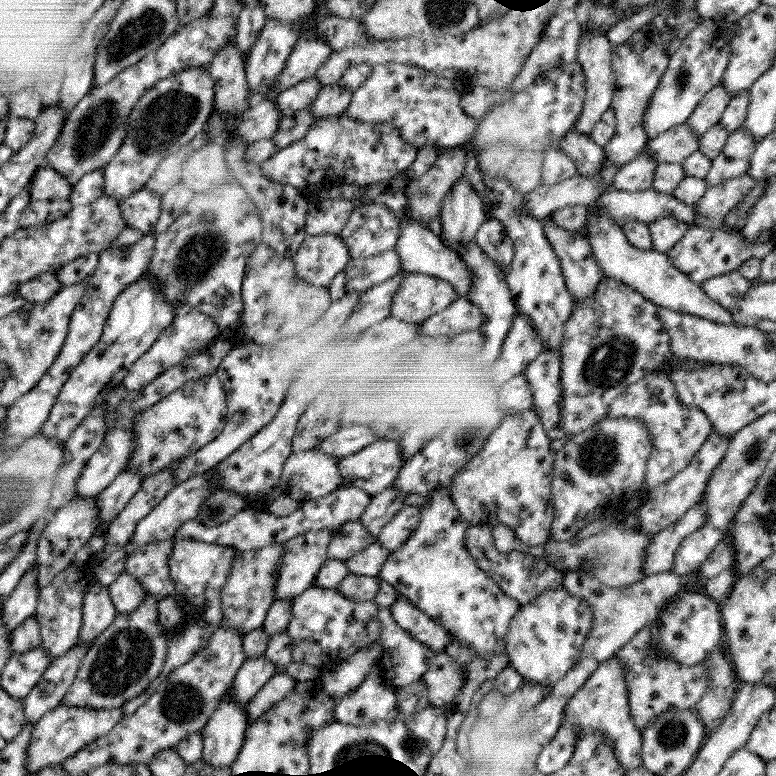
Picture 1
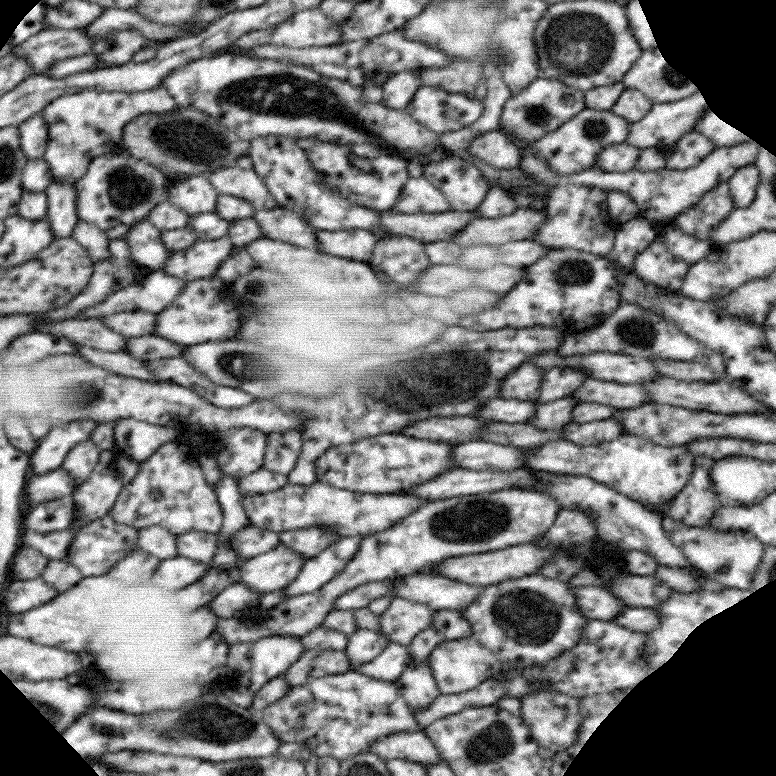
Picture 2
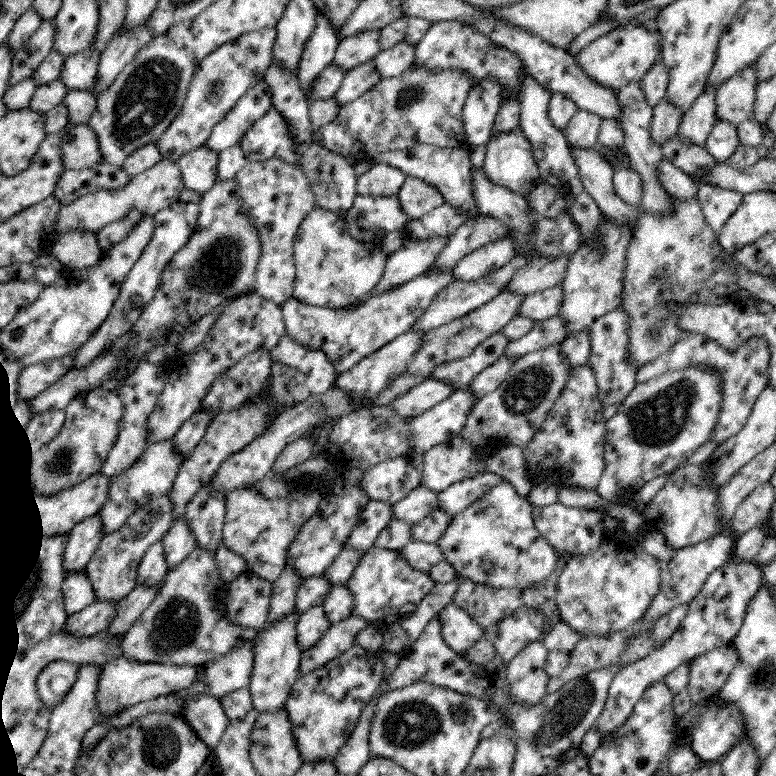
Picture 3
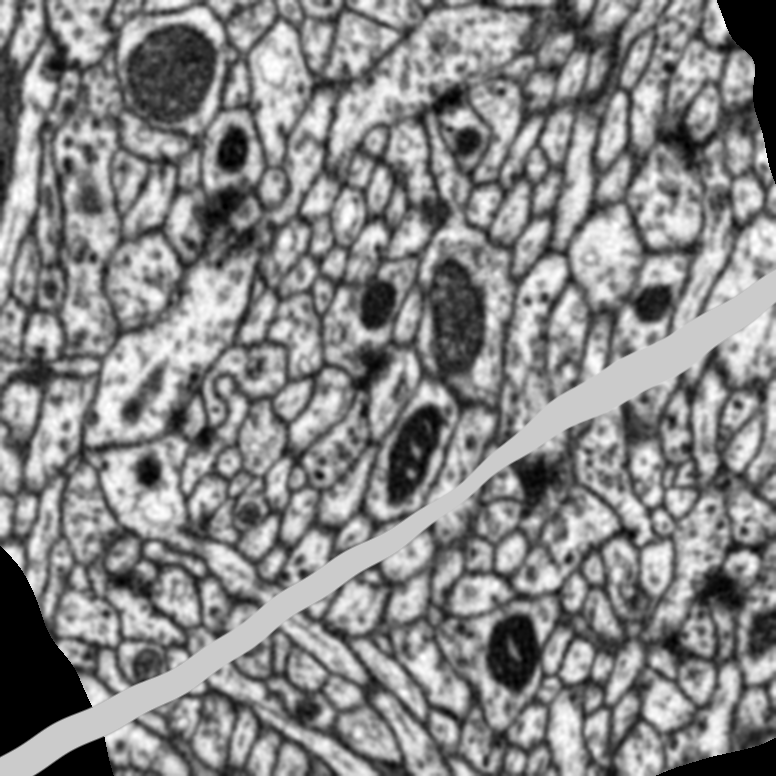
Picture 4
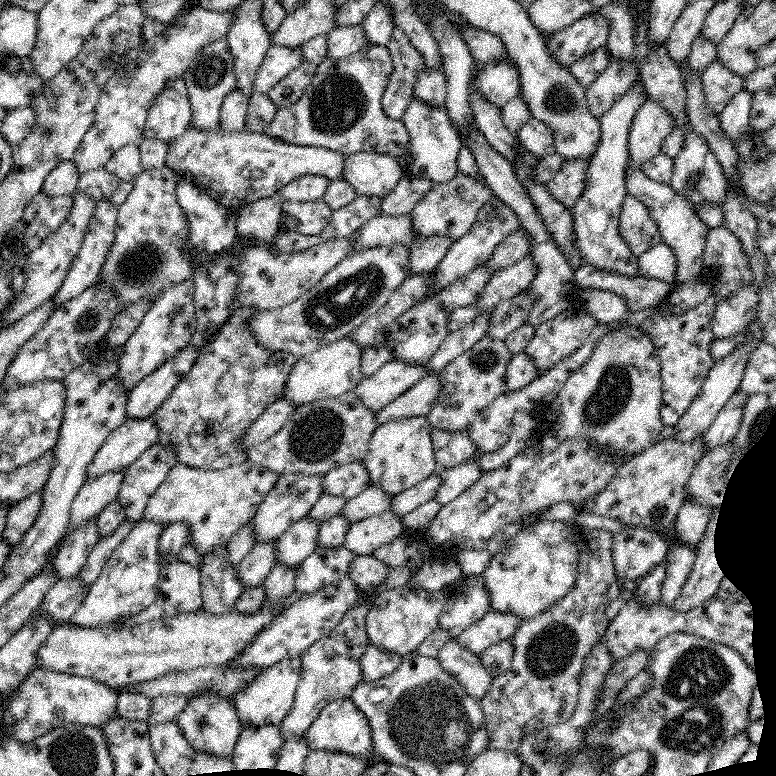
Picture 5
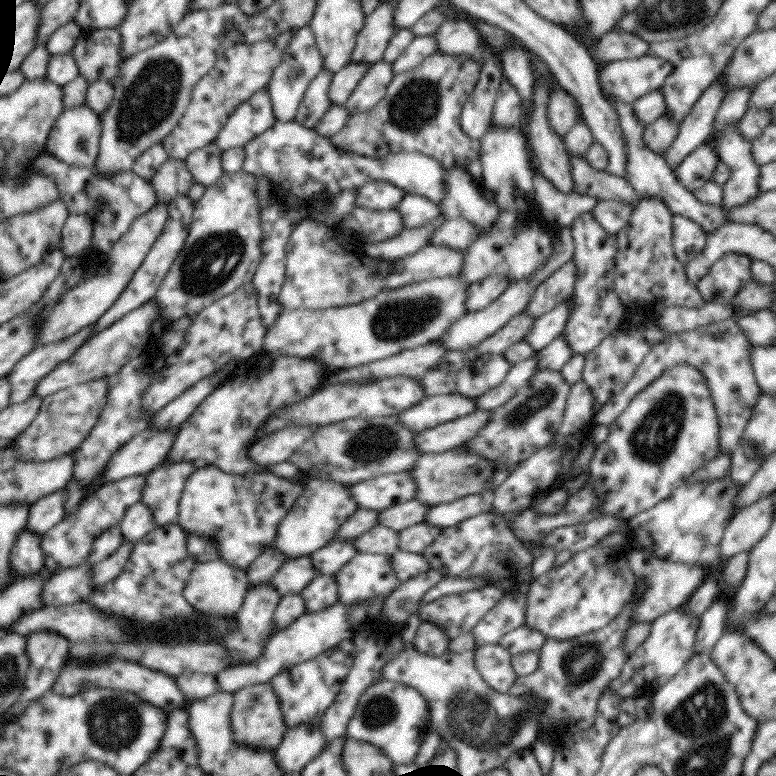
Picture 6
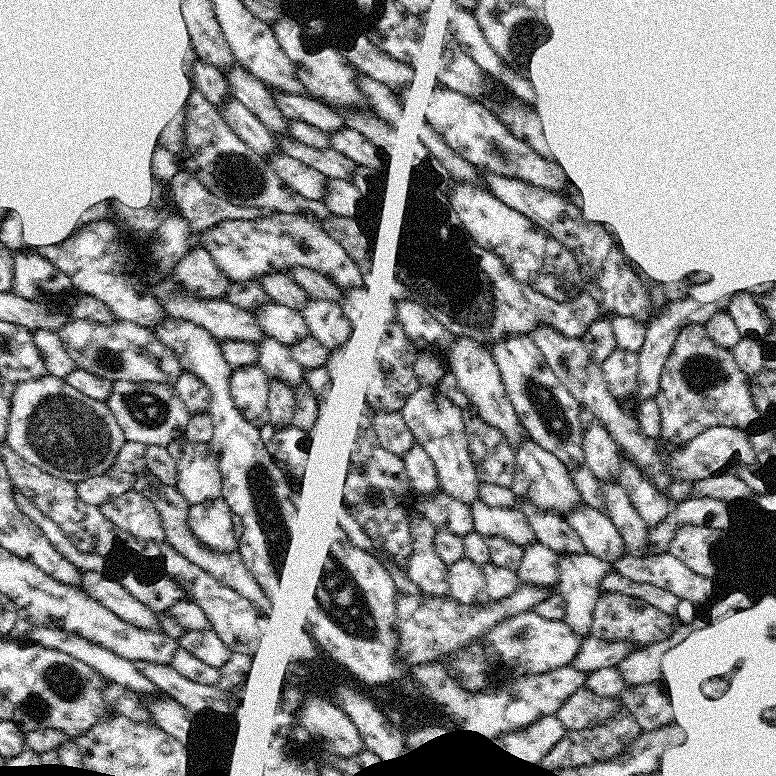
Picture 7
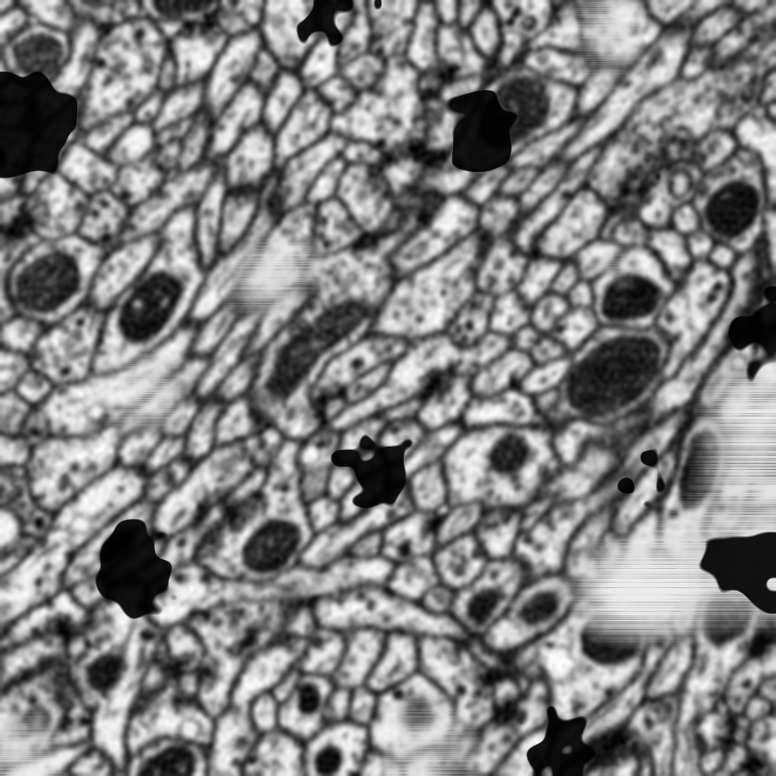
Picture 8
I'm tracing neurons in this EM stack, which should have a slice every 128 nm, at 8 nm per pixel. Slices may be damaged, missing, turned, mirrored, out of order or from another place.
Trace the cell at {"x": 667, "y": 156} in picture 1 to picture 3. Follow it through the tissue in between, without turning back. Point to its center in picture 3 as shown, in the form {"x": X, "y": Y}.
{"x": 735, "y": 101}

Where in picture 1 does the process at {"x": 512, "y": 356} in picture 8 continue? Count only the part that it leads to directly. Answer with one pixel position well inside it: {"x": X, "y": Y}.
{"x": 375, "y": 469}

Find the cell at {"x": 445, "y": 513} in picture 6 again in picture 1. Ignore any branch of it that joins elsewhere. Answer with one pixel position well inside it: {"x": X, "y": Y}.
{"x": 404, "y": 526}

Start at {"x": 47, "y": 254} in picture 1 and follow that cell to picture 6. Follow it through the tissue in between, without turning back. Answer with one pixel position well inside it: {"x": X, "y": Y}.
{"x": 174, "y": 180}

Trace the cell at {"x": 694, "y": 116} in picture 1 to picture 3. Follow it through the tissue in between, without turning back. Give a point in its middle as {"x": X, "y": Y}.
{"x": 773, "y": 61}

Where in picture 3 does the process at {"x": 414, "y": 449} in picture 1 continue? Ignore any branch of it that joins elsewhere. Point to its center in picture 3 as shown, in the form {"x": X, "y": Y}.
{"x": 491, "y": 379}

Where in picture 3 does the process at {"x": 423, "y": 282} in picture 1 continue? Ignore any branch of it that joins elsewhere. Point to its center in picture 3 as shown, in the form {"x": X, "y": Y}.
{"x": 490, "y": 258}

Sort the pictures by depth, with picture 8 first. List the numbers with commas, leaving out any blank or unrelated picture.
8, 2, 7, 4, 5, 6, 3, 1

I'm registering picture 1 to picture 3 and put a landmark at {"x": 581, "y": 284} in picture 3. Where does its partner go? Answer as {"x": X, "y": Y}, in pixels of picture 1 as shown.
{"x": 531, "y": 317}

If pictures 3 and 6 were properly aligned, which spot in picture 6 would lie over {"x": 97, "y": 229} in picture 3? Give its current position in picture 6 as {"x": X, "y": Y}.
{"x": 103, "y": 227}

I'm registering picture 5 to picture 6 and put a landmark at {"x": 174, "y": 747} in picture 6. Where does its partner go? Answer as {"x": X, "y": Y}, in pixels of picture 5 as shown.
{"x": 131, "y": 775}

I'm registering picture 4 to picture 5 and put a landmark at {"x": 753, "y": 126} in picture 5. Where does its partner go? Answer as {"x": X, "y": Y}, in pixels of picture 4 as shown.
{"x": 135, "y": 764}

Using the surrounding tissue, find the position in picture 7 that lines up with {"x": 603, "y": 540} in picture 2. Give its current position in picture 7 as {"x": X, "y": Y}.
{"x": 408, "y": 47}

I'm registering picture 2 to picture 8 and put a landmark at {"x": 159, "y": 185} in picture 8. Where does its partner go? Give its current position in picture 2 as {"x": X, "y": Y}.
{"x": 372, "y": 599}

